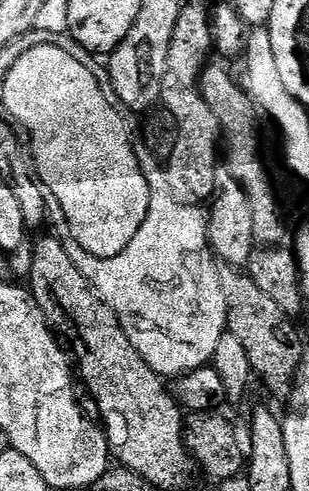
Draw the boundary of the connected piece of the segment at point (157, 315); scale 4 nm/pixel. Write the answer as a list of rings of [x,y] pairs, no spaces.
[[[150,176],[150,180],[154,180],[154,192],[150,195],[154,208],[148,206],[150,220],[144,218],[144,226],[136,230],[136,238],[132,238],[132,242],[128,242],[128,246],[124,246],[124,250],[120,250],[115,258],[96,258],[84,250],[72,236],[60,202],[52,190],[41,186],[40,194],[45,200],[47,223],[52,235],[65,247],[68,258],[72,259],[72,264],[88,281],[95,295],[116,314],[129,342],[153,372],[163,378],[177,378],[207,367],[214,359],[216,342],[220,342],[223,332],[227,331],[222,272],[219,261],[210,250],[207,209],[189,199],[181,200],[178,197],[179,189],[171,176]]]

